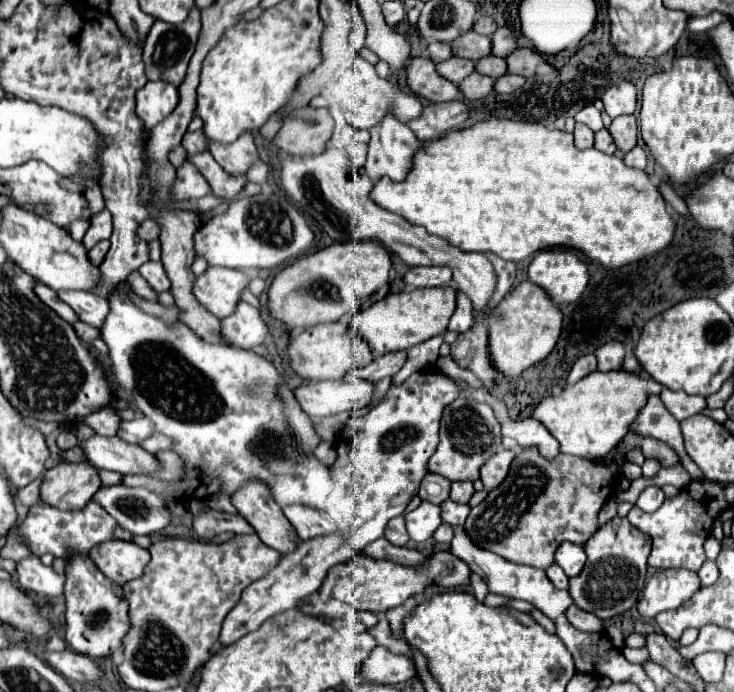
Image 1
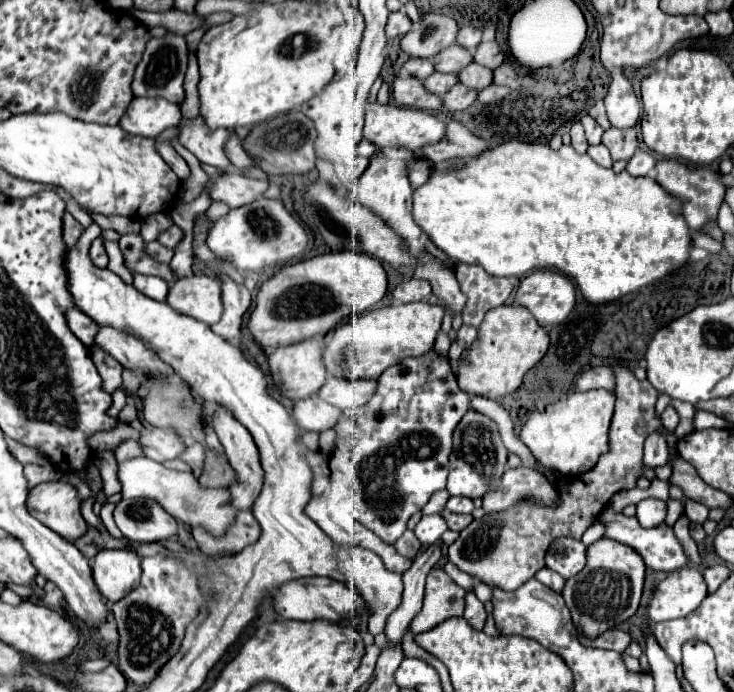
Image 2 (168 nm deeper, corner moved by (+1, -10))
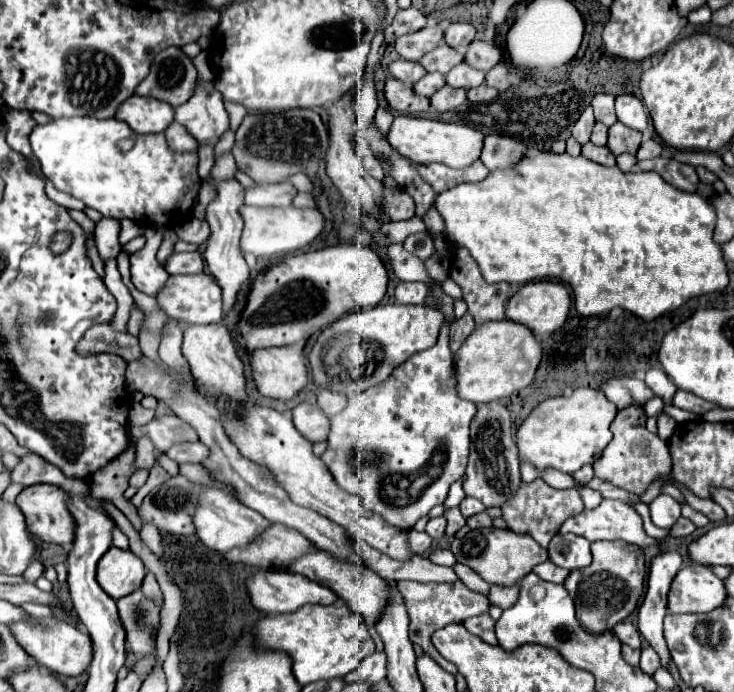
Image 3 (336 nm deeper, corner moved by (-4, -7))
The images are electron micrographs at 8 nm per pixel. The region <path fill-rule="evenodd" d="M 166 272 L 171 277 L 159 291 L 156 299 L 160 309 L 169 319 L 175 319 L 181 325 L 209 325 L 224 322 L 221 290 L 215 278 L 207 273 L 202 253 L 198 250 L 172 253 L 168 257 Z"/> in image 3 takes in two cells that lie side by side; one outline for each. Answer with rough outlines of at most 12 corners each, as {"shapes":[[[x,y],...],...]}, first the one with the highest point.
{"shapes":[[[174,252],[168,257],[170,276],[206,271],[203,254]],[[207,271],[169,277],[156,299],[181,325],[224,322]]]}

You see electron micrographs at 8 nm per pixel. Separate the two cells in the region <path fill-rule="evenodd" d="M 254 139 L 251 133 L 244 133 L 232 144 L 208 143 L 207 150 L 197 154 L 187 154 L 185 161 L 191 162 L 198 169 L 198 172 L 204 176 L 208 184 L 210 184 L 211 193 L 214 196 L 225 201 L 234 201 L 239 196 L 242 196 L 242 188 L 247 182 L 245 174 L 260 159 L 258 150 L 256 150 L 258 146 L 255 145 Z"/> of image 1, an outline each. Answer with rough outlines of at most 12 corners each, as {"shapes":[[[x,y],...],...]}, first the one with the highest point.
{"shapes":[[[251,133],[232,144],[208,143],[224,171],[245,176],[259,162]],[[210,150],[187,154],[212,194],[234,201],[242,196],[245,176],[221,168]]]}

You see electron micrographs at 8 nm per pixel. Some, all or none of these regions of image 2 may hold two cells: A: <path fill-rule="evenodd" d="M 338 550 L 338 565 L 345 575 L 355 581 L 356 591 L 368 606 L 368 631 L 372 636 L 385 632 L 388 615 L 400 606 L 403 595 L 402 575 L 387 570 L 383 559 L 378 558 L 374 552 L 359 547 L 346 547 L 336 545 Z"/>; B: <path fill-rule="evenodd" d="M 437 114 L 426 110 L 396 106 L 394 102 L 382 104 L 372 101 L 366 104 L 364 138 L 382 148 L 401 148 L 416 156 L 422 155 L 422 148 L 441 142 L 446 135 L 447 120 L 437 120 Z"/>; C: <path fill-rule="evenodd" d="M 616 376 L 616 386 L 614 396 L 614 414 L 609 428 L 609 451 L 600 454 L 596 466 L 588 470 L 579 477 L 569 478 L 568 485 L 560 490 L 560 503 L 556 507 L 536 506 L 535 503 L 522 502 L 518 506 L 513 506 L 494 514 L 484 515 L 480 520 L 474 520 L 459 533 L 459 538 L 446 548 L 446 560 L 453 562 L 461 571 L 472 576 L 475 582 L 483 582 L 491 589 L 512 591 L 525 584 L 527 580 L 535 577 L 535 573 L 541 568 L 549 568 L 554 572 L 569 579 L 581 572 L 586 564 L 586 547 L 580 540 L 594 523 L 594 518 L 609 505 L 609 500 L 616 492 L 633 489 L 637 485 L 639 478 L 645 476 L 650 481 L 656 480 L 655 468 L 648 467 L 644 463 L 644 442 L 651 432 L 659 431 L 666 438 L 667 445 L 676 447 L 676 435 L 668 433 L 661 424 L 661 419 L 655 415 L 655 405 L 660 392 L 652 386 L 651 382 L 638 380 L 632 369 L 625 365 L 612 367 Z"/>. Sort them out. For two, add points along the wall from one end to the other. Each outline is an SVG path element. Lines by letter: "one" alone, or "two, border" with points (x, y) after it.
A: one
B: one
C: two, border (579, 540), (568, 536), (557, 537), (546, 548), (544, 554), (545, 566)

